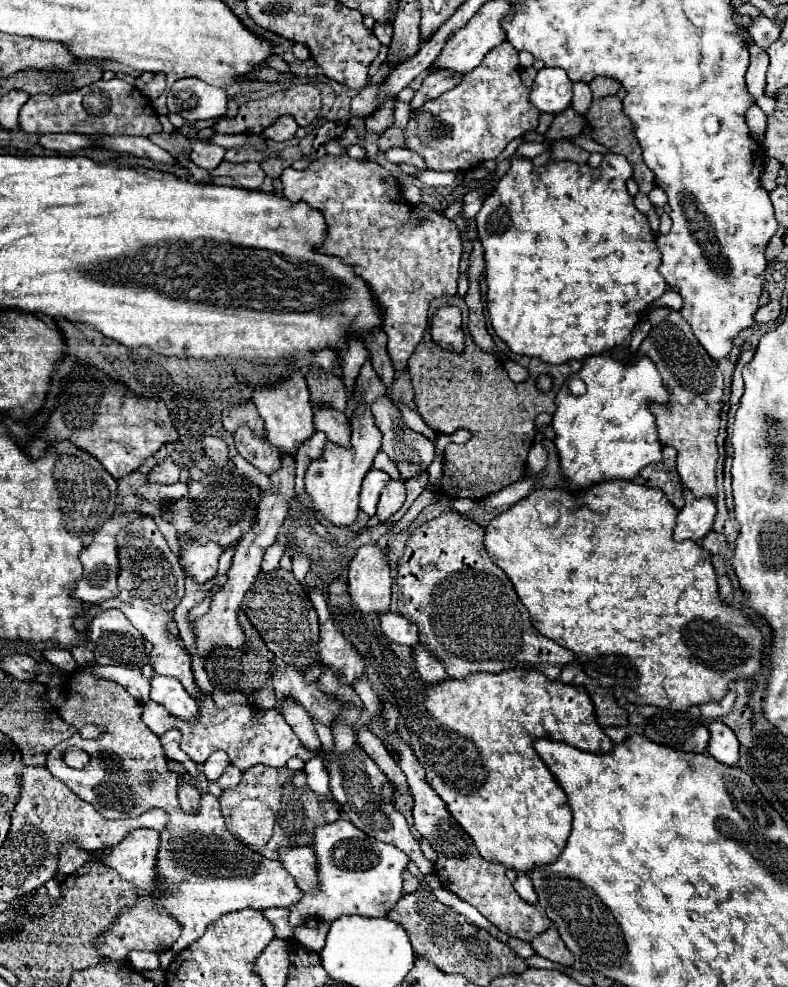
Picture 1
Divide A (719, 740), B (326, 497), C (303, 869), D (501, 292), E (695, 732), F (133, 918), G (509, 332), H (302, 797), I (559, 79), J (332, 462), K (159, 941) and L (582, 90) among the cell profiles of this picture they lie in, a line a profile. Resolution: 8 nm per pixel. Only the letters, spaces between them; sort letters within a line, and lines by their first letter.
A
B J
C
D G
E
F K
H
I
L

